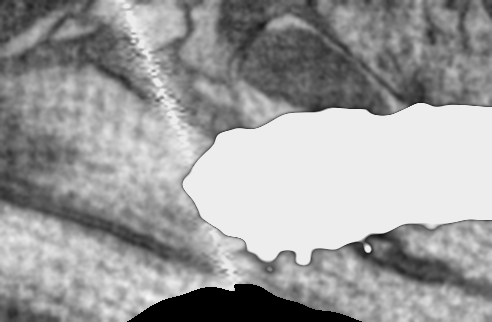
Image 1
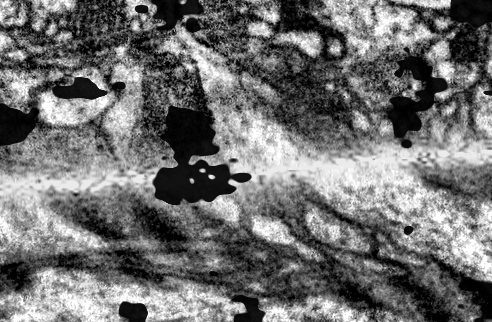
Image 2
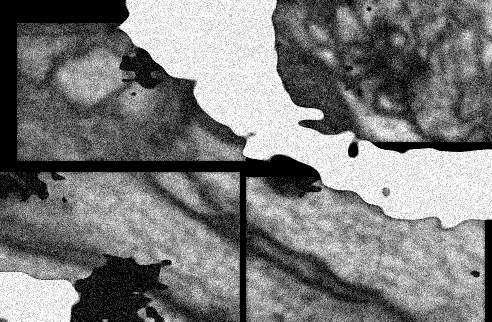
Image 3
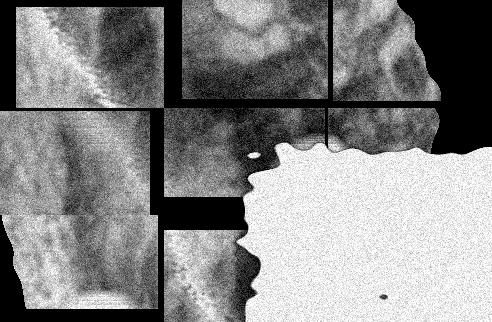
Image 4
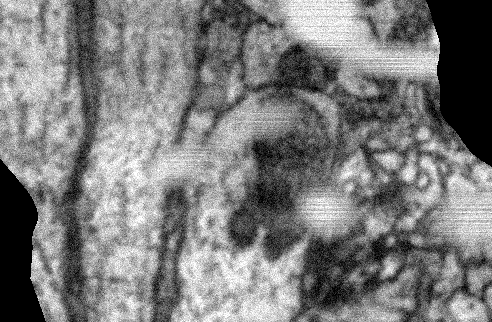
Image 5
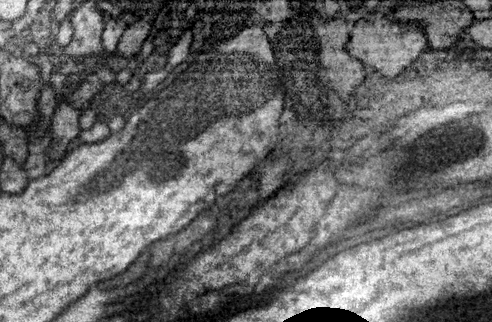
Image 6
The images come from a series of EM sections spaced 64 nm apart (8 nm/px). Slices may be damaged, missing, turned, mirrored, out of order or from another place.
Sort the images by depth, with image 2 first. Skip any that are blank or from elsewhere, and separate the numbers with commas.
2, 4, 6, 3, 5, 1

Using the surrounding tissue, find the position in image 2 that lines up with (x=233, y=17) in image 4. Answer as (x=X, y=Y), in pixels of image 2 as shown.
(x=96, y=108)

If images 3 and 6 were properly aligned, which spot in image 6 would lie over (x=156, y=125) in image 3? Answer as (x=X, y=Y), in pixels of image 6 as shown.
(x=320, y=94)

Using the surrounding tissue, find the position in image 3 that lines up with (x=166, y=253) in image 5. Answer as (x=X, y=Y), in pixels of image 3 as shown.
(x=277, y=258)

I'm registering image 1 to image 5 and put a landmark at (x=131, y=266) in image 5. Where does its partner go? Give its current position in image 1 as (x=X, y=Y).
(x=342, y=268)

